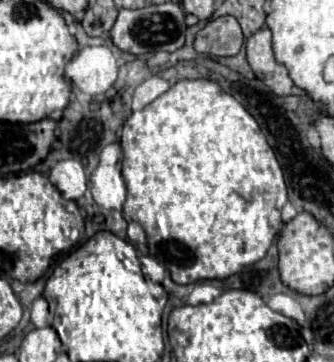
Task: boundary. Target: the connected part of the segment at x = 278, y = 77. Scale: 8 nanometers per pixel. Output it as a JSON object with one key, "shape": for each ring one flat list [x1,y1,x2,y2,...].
{"shape":[[258,30,252,34,246,42,246,54,256,78,260,78,276,96,306,96,306,92,292,82,288,70,276,62,270,30]]}

